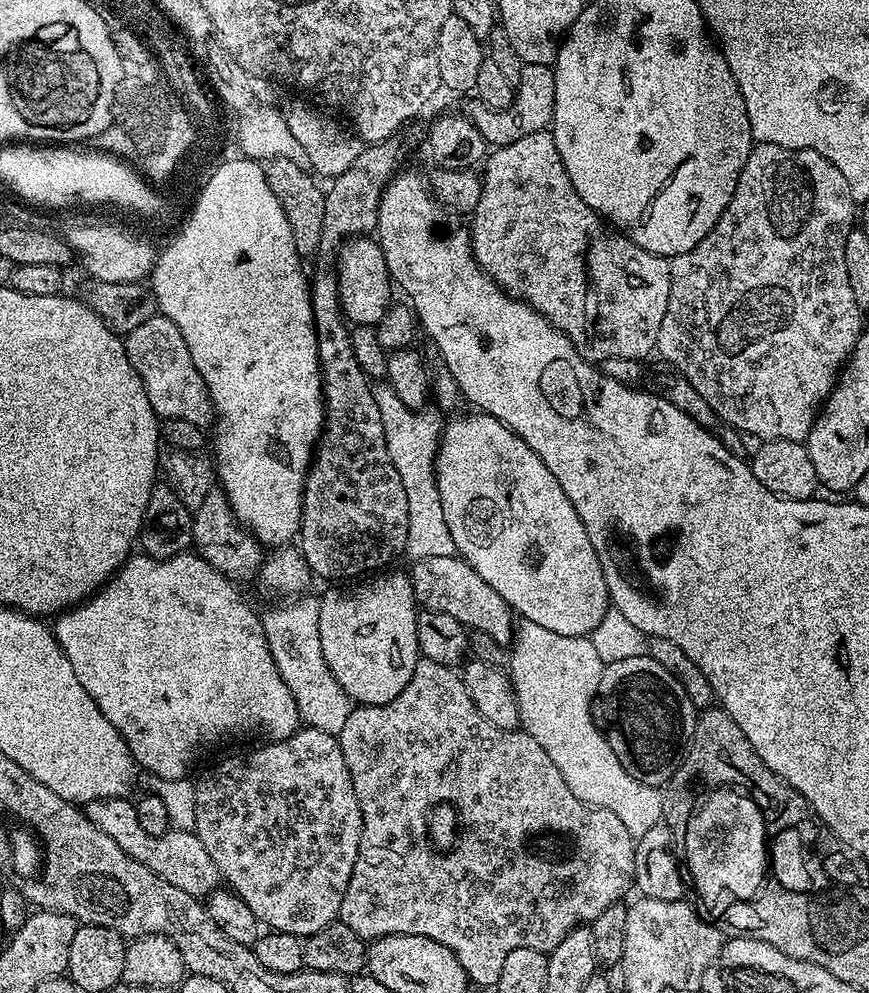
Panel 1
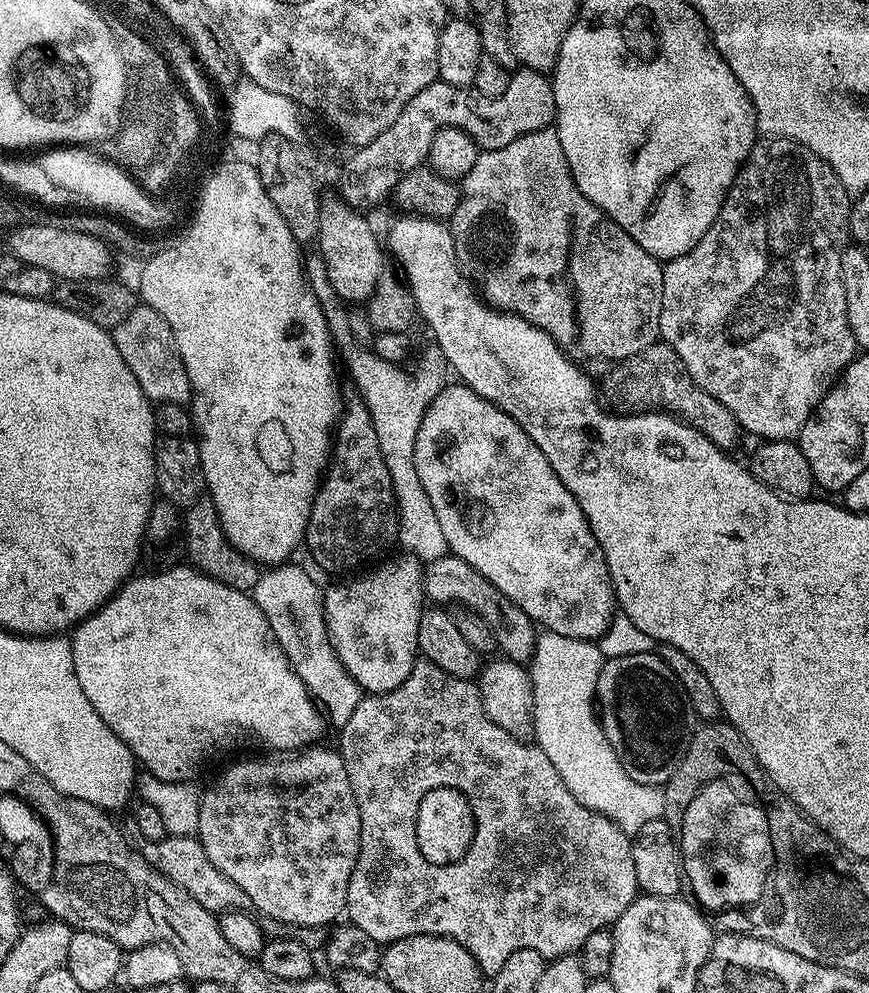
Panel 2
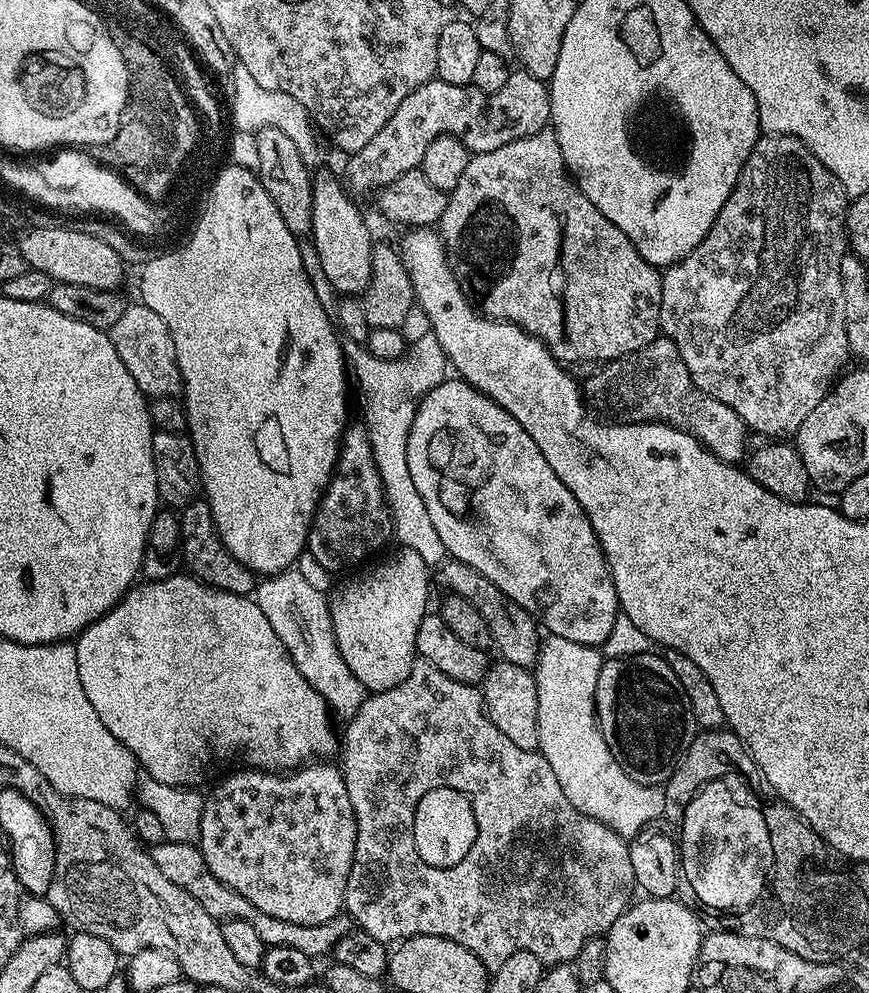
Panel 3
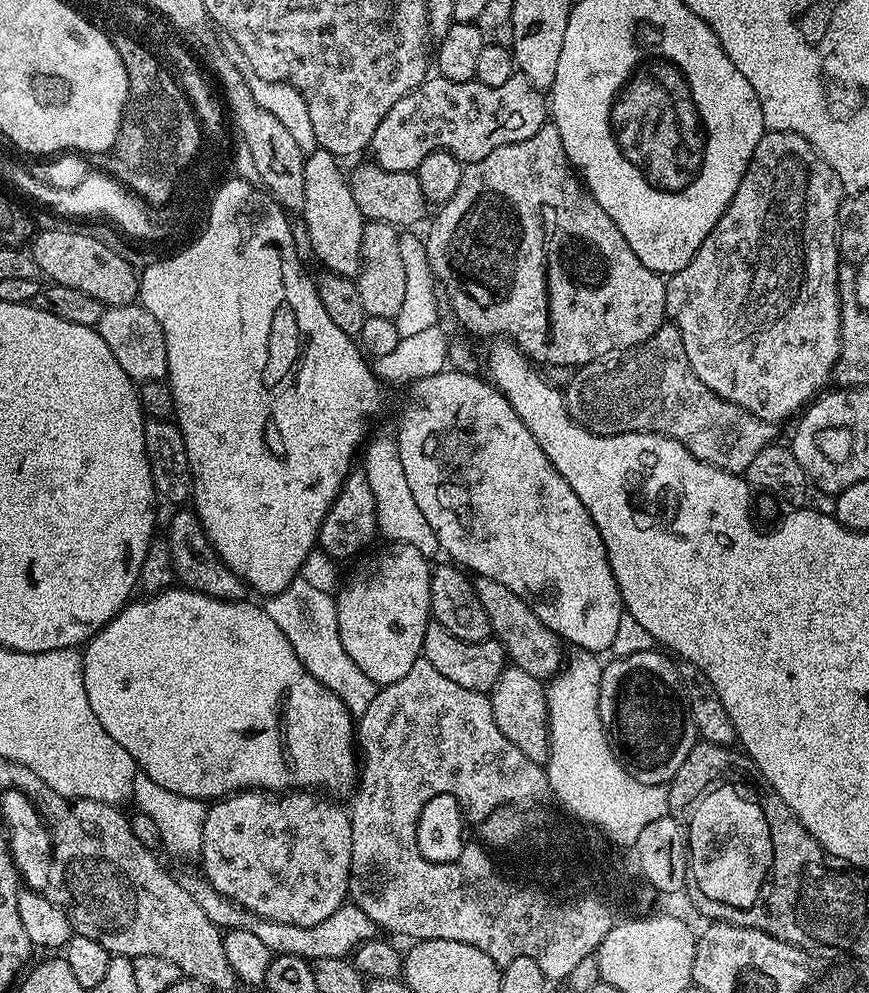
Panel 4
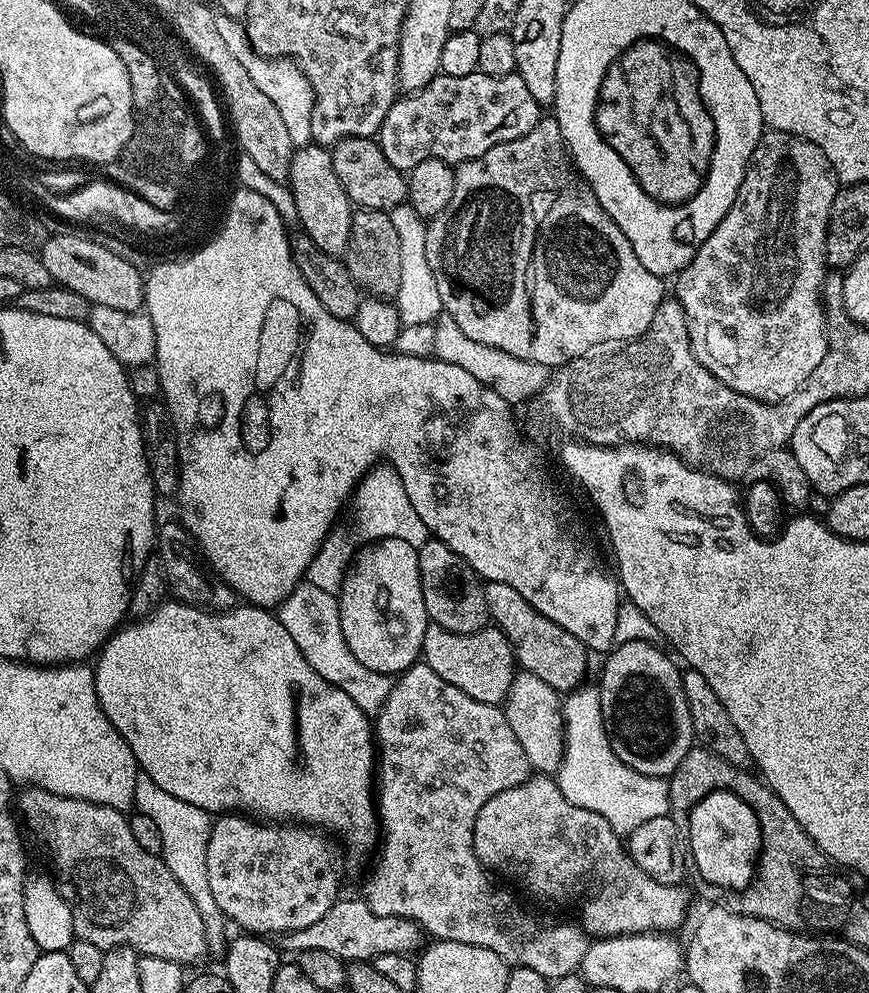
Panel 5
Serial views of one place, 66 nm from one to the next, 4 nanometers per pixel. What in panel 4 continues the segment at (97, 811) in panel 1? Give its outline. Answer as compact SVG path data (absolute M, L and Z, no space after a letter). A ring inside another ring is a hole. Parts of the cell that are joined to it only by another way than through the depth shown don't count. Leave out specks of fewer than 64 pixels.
M196 872L175 873L178 886L198 902L202 914L214 922L214 926L221 930L233 928L234 930L250 930L259 940L266 945L273 956L297 956L309 962L315 962L322 958L348 958L355 953L356 947L364 940L375 940L378 936L378 929L358 906L351 902L345 902L341 908L334 910L330 918L323 922L317 922L314 926L294 926L294 922L274 922L246 910L241 904L235 904L230 898L218 894L214 886L208 881L208 877Z

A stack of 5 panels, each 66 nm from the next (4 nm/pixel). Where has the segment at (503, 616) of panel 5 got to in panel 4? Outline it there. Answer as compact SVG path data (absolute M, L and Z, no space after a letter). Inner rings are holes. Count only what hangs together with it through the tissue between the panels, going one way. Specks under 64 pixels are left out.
M476 576L474 583L478 602L481 603L482 610L486 610L490 620L491 635L499 640L507 659L515 667L526 670L526 674L534 674L534 678L545 682L551 681L566 659L566 648L560 637L555 636L536 617L534 610L530 610L530 606L526 606L526 602L522 602L522 598L514 594L514 590L502 586L502 582L494 582L485 576Z

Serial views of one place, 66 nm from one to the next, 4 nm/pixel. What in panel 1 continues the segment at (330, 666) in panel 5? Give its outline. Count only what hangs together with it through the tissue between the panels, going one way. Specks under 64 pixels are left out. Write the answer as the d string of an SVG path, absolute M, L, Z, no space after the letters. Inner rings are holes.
M304 594L291 602L277 604L280 604L277 608L262 612L262 619L264 637L278 666L278 674L294 698L301 721L307 727L339 737L342 726L346 726L346 718L350 718L354 701L344 693L344 687L336 681L330 666L326 666L320 637L320 601L315 595Z

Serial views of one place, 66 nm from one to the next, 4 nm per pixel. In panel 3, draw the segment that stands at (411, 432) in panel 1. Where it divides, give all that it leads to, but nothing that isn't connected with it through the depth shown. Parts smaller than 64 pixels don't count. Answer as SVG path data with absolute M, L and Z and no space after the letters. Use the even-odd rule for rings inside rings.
M431 334L412 342L397 360L374 358L374 354L370 354L367 347L356 338L345 339L342 347L351 375L352 372L356 375L356 384L364 395L363 419L372 442L374 462L378 462L378 474L382 474L388 508L392 511L395 539L400 539L399 543L403 547L414 550L414 554L419 554L422 562L429 566L439 565L446 553L442 538L438 538L438 530L434 530L430 510L426 510L426 502L422 502L422 494L418 494L414 478L410 476L408 435L424 395L449 375L448 356L442 350L438 338Z

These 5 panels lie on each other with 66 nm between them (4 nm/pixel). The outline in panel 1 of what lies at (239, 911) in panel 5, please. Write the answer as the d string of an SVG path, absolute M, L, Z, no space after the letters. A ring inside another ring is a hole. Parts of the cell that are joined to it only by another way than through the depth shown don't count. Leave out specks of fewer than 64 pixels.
M301 727L293 736L288 736L284 740L264 742L261 748L252 748L249 752L226 757L221 764L214 765L201 780L197 779L195 785L198 806L195 834L202 842L202 846L206 846L210 858L214 858L214 866L218 866L221 881L240 896L242 902L250 906L250 910L254 910L254 914L265 929L307 938L339 917L342 898L350 886L350 874L354 874L354 862L358 858L364 823L362 806L358 806L358 794L354 794L354 782L350 782L350 774L346 770L346 758L342 758L340 741L337 737L317 728Z

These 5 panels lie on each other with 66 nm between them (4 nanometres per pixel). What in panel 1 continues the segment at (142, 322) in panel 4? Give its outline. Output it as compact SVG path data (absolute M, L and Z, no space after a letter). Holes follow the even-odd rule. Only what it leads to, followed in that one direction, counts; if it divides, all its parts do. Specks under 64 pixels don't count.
M155 314L129 331L123 342L126 358L130 358L130 366L134 366L138 378L142 378L146 398L150 398L150 406L161 421L194 422L194 426L202 429L213 423L214 409L208 387L202 374L198 374L198 366L194 366L194 358L190 358L190 350L174 322Z

